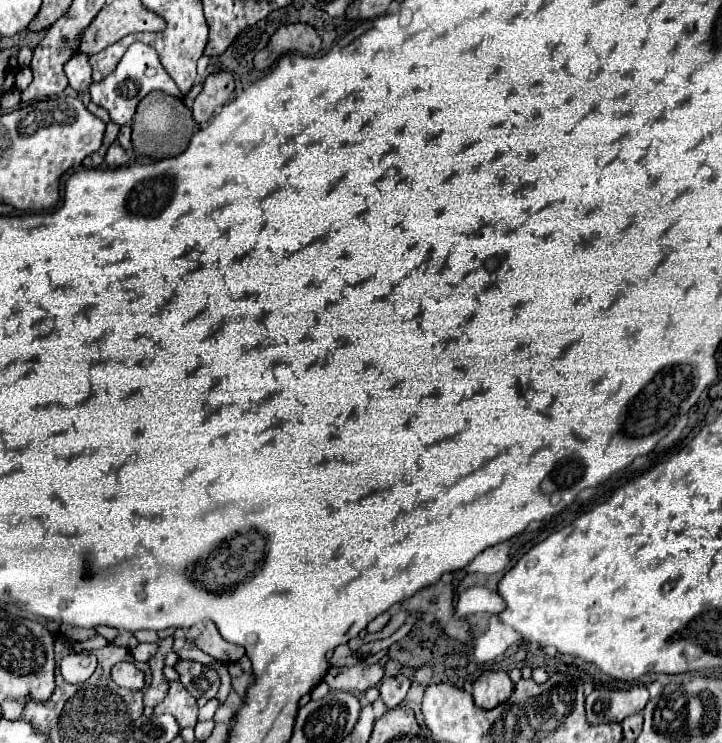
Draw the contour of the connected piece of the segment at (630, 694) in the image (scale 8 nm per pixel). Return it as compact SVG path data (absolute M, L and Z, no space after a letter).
M632 688L626 692L594 690L586 698L586 720L588 724L622 722L626 716L638 714L648 704L646 688Z

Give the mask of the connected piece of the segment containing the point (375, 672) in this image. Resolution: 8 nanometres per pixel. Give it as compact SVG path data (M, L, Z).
M352 666L352 668L332 668L326 676L324 682L328 682L330 688L336 690L368 690L376 686L384 676L382 666Z

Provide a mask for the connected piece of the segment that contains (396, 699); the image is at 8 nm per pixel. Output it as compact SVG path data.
M404 674L384 678L380 684L380 698L388 708L396 708L406 698L408 688L410 688L410 678Z

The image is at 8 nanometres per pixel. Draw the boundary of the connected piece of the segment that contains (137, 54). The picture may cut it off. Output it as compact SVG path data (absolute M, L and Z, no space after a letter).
M136 42L126 50L126 54L122 56L120 64L116 66L116 70L108 78L104 78L100 84L92 84L90 86L90 98L98 106L106 108L110 112L110 118L116 124L124 126L124 124L128 124L132 120L140 98L144 98L152 90L162 90L162 92L172 92L174 96L182 96L178 86L172 82L172 78L162 68L156 50L152 50L152 46Z

